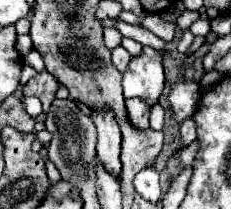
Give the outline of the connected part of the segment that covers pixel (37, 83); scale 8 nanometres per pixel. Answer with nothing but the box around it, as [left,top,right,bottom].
[22,69,58,111]

